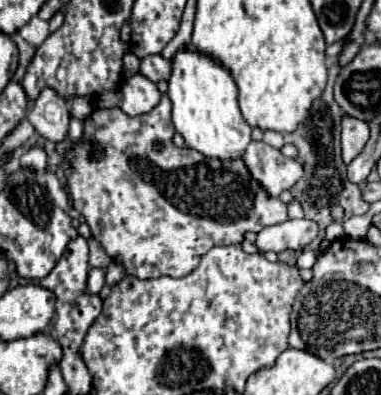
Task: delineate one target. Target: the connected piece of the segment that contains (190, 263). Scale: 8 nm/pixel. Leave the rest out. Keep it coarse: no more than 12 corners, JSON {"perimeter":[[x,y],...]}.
{"perimeter":[[96,109],[62,163],[128,275],[184,277],[288,219],[244,159]]}

